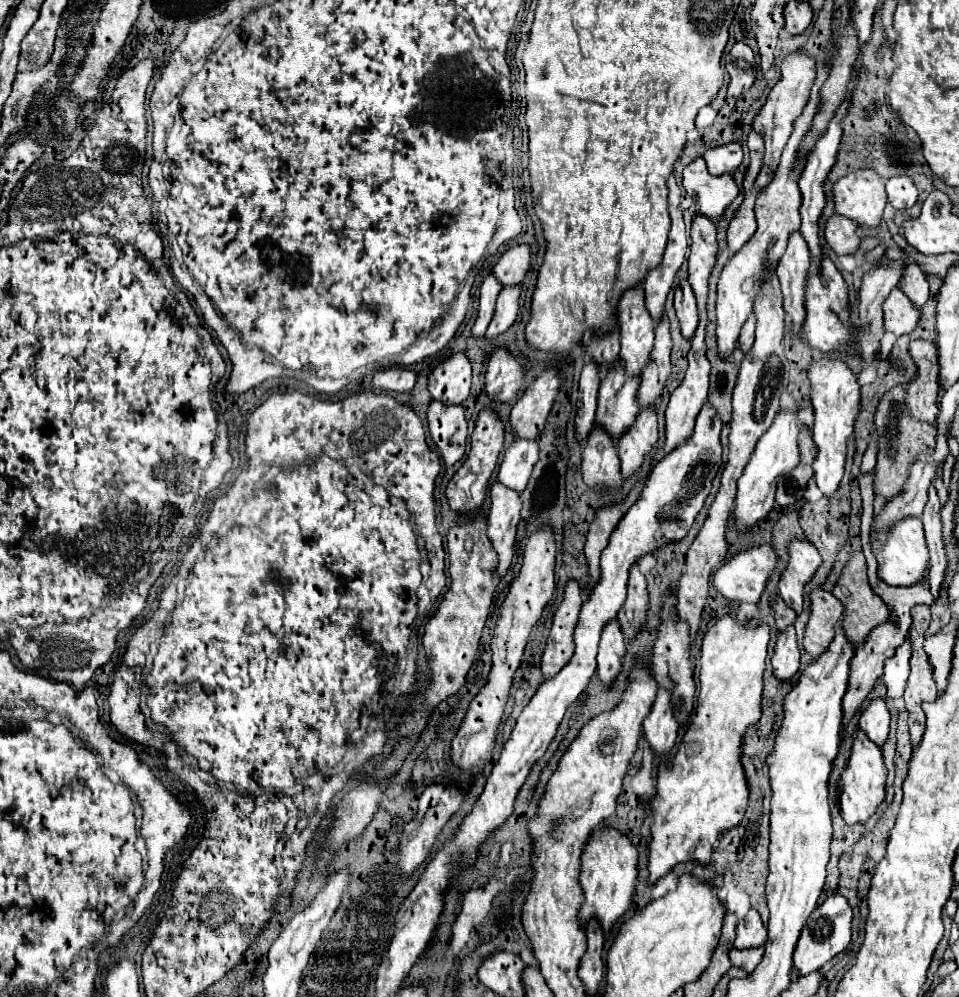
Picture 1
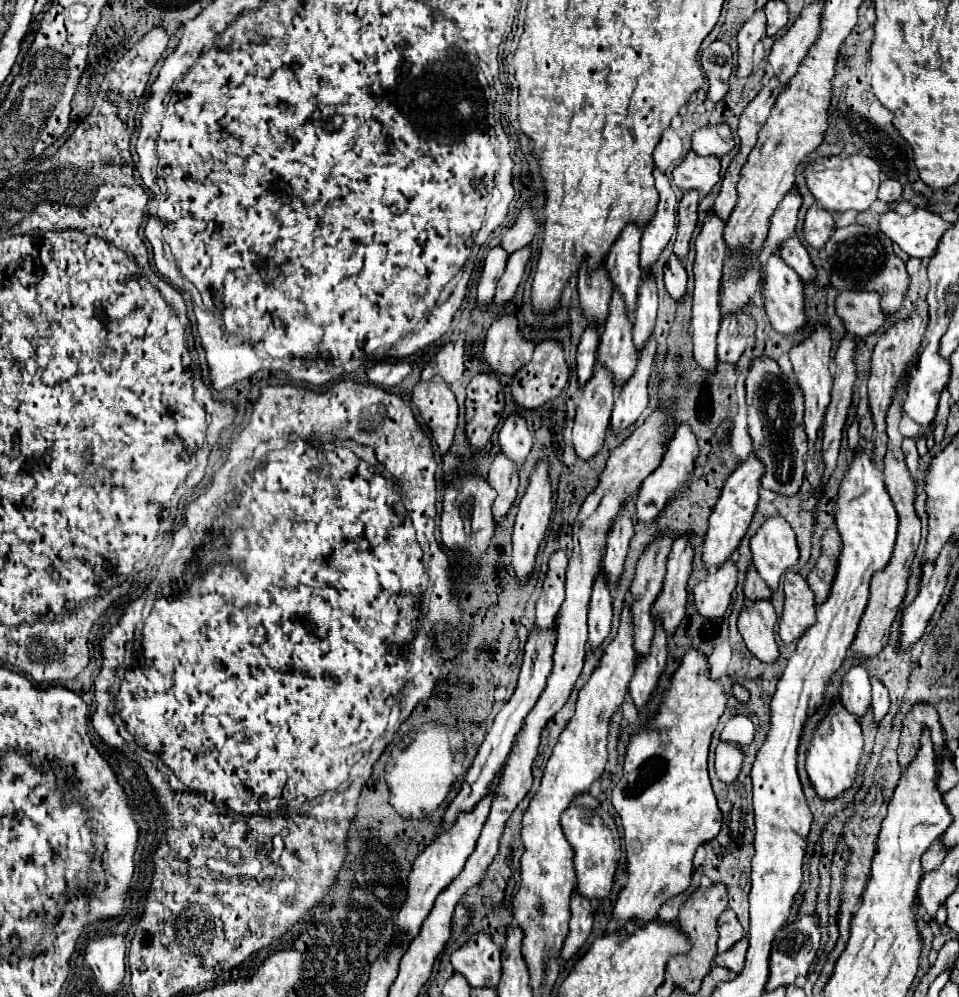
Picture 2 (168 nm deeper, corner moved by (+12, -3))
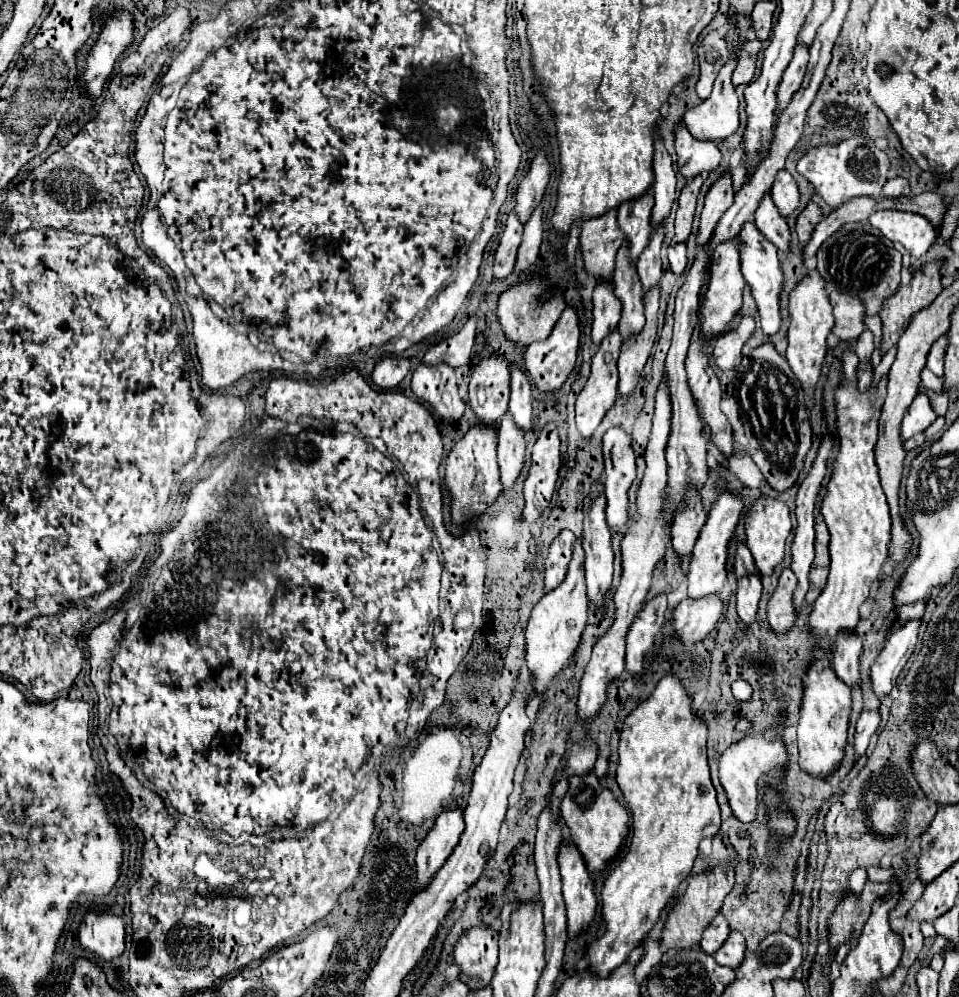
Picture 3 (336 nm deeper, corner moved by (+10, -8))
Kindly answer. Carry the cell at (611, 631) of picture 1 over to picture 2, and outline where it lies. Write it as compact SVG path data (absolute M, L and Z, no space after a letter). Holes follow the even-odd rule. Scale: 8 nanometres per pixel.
M600 571L600 579L596 579L594 593L588 609L588 647L596 649L610 633L612 623L612 597L608 585L604 585L604 573Z

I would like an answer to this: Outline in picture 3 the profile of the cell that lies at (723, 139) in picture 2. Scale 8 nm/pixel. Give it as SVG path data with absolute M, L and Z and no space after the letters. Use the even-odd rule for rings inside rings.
M742 44L734 46L734 54L728 58L728 62L722 66L722 70L718 72L718 78L714 82L714 88L710 92L710 96L706 100L702 100L698 106L690 108L684 114L684 124L688 126L688 130L696 136L696 138L710 138L712 142L718 142L730 134L736 132L738 128L738 96L734 92L734 86L730 82L730 76L738 64L738 54L740 54Z

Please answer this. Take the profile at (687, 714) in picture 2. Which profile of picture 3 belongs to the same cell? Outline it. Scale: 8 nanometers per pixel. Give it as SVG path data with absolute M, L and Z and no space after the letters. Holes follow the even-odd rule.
M664 676L656 690L634 712L628 714L620 734L620 764L616 772L618 786L624 794L626 806L634 816L634 834L624 858L604 878L602 886L602 920L604 934L596 938L588 948L588 970L598 978L606 978L618 968L628 954L642 942L652 930L660 912L672 902L674 890L692 870L698 856L698 844L706 836L714 836L720 828L720 808L716 802L716 790L706 768L706 724L692 712L692 698L682 688L678 676Z

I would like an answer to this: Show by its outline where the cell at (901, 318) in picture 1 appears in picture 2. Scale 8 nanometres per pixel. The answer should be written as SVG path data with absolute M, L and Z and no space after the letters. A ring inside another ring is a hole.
M840 291L836 299L836 313L844 319L846 331L856 337L872 335L886 321L880 295L870 291Z

